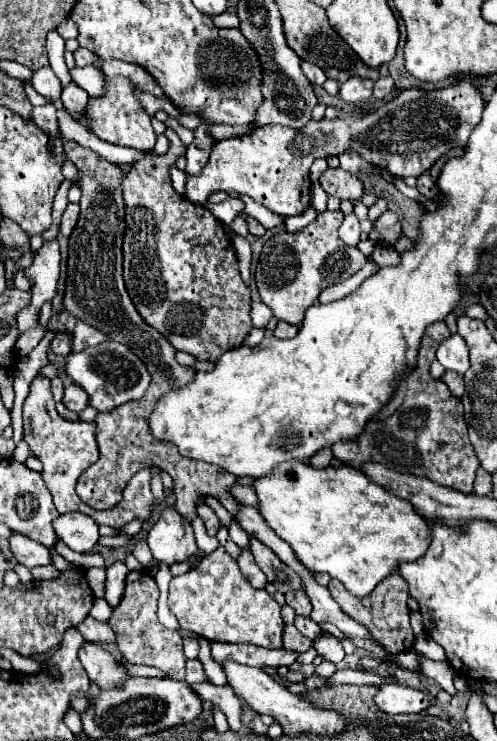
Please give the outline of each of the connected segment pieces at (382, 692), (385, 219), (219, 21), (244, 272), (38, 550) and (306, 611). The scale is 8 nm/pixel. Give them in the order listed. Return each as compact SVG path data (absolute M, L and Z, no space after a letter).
M399 684L381 686L375 702L387 714L419 714L431 706L431 700L421 690Z
M387 210L381 214L381 218L375 222L375 230L381 234L381 242L387 246L395 246L397 240L403 236L401 222L395 212Z
M223 12L223 14L219 14L219 16L213 18L213 24L217 28L237 28L239 26L239 18L237 18L237 14Z
M235 236L233 238L233 250L235 250L235 256L239 260L239 270L241 270L241 278L243 282L249 284L249 276L251 276L251 262L252 262L252 250L249 246L249 242L241 236Z
M15 534L9 538L13 554L19 558L19 562L25 568L35 568L35 566L47 566L51 564L51 550L47 546L39 546L37 542L23 538L21 534Z
M285 594L287 604L295 610L295 614L299 616L309 616L311 614L311 602L307 598L307 594Z

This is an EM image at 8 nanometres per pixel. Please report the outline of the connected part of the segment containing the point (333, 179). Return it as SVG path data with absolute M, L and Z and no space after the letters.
M327 168L321 178L319 184L323 186L323 190L339 200L359 200L363 196L363 182L359 178L355 178L353 174L343 172L341 168Z

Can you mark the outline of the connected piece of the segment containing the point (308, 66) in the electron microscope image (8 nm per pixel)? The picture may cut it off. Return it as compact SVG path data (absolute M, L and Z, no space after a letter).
M301 62L301 70L303 70L303 74L307 76L307 80L313 82L315 86L323 86L323 82L327 80L325 72L323 72L319 66L311 64L311 62Z

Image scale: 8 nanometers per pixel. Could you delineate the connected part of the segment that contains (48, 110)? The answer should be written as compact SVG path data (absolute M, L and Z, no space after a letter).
M53 104L33 108L33 122L43 128L49 136L57 136L57 108Z

